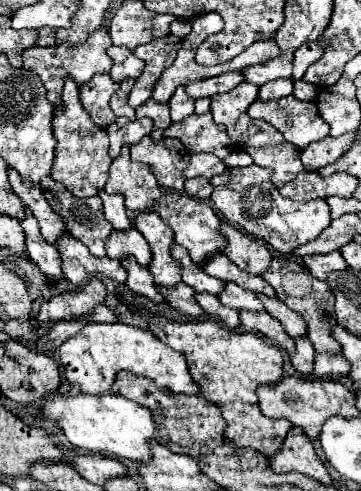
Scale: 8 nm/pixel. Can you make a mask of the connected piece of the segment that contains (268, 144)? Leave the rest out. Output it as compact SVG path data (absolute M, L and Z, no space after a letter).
M242 82L240 86L236 86L230 92L224 94L216 94L212 96L212 104L210 110L214 114L214 122L222 124L228 132L228 136L232 138L232 142L236 146L240 146L244 152L248 152L254 158L254 164L262 166L262 168L272 168L272 176L270 180L274 182L274 186L284 186L284 182L290 182L300 170L304 170L302 162L300 162L300 150L292 144L288 144L284 140L284 136L268 122L264 120L254 120L248 116L248 106L258 98L258 88L256 84L250 82Z

